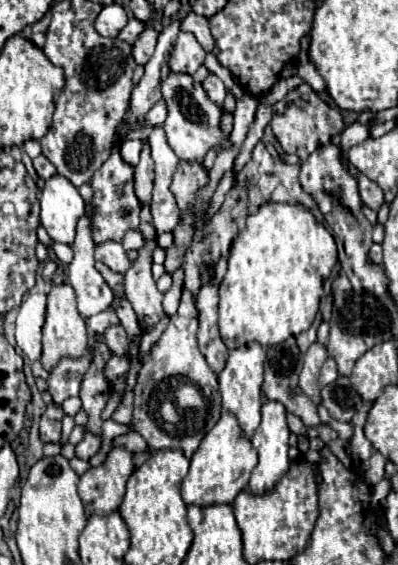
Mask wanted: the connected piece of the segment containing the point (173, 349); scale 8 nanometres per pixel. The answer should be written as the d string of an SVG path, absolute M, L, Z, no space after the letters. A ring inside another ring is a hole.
M183 288L179 310L171 316L167 330L157 340L157 344L151 348L147 360L143 362L143 366L137 374L137 384L133 388L133 392L135 392L135 412L133 412L133 420L131 420L133 430L139 432L147 440L151 450L179 448L185 452L187 458L193 456L201 438L207 434L209 424L213 428L221 414L221 394L217 388L217 374L211 370L205 356L197 348L195 334L197 334L197 308L193 304L193 294L187 288ZM175 380L183 380L183 382L197 386L201 390L203 398L209 402L209 410L205 410L205 412L185 410L183 422L179 422L177 426L167 424L163 418L159 418L159 398L167 398L167 390L171 390L171 394L173 394L171 382L175 382Z

